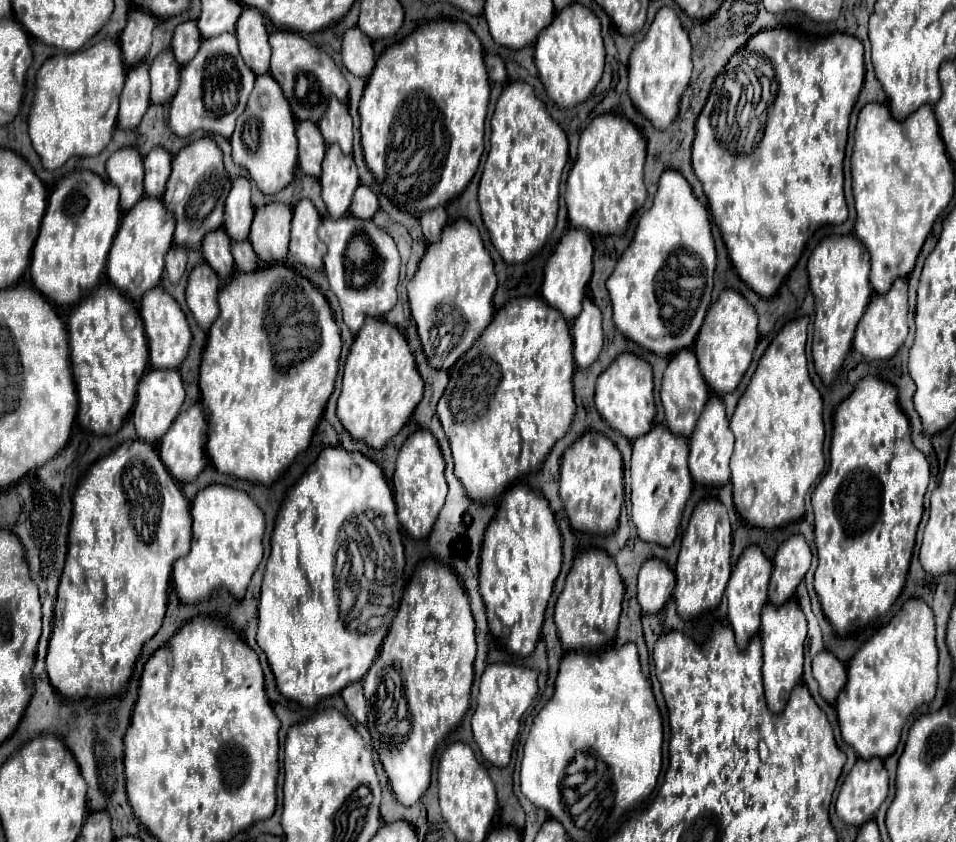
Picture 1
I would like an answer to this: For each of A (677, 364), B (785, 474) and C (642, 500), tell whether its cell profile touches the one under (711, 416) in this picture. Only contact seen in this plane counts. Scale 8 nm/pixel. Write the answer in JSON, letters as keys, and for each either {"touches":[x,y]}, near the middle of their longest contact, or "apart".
{"A":{"touches":[700,417]},"B":{"touches":[732,451]},"C":{"touches":[688,461]}}

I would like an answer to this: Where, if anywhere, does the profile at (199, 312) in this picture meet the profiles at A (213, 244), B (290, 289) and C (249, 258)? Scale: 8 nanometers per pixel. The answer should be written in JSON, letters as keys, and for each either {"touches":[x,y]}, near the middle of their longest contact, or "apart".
{"A":{"touches":[214,271]},"B":{"touches":[218,306]},"C":"apart"}

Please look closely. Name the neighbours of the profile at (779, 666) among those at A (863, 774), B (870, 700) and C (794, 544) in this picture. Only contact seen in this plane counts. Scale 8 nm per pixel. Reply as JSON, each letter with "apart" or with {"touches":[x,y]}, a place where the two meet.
{"A":"apart","B":"apart","C":{"touches":[780,605]}}

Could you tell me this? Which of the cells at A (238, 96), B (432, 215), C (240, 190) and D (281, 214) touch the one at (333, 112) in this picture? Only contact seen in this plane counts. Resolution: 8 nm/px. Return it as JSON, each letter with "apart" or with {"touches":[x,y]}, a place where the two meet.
{"A":"apart","B":"apart","C":"apart","D":"apart"}

